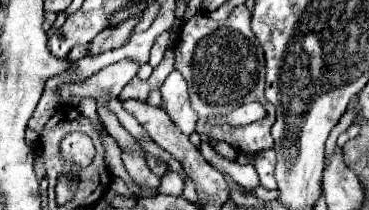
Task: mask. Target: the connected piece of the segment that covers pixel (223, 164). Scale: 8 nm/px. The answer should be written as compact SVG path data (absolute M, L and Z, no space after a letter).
M203 142L203 144L199 146L199 152L201 152L201 156L203 156L215 170L219 170L221 174L229 174L239 186L249 188L249 190L253 190L253 188L259 186L257 172L255 172L255 168L253 168L251 164L249 164L249 166L241 166L241 164L237 164L237 162L227 160L227 158L223 158L221 154L217 154L217 152L213 150L213 146L207 144L207 142Z

